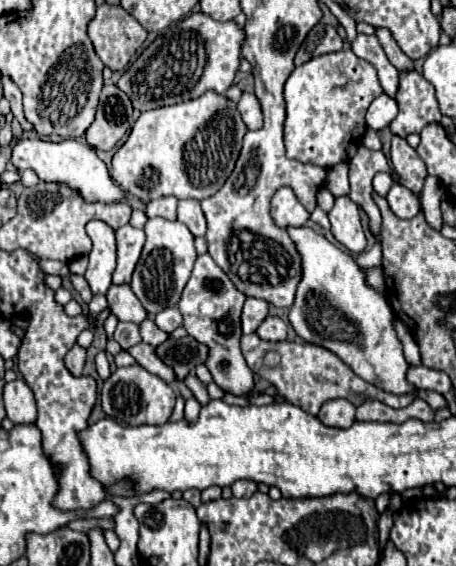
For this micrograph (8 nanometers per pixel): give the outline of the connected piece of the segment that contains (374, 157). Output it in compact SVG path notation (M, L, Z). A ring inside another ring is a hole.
M362 144L356 150L356 156L350 160L350 198L366 212L370 220L370 232L376 242L382 240L382 217L380 210L373 200L372 178L376 172L392 172L384 154L372 152Z

